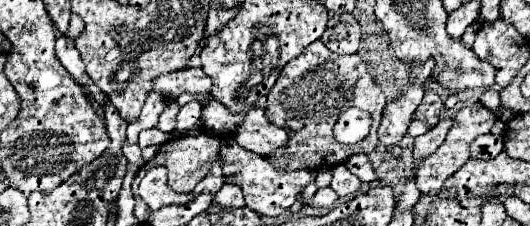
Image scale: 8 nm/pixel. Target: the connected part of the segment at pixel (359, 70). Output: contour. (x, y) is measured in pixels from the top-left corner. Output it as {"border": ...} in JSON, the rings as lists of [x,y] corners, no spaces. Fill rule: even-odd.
{"border":[[[315,40],[305,48],[301,56],[285,64],[275,86],[267,94],[267,108],[265,108],[265,116],[271,124],[279,128],[287,128],[285,124],[287,118],[301,118],[303,130],[293,132],[287,128],[287,134],[289,134],[287,144],[265,158],[277,170],[293,172],[293,170],[331,170],[337,164],[343,164],[351,154],[357,154],[357,152],[371,154],[375,152],[379,142],[377,128],[379,128],[385,104],[387,100],[383,90],[373,82],[373,78],[369,76],[367,64],[361,60],[359,54],[339,56],[327,50],[321,40]],[[347,108],[367,110],[373,118],[373,128],[369,136],[357,142],[357,146],[345,146],[333,138],[333,126],[337,122],[337,116]]]}

